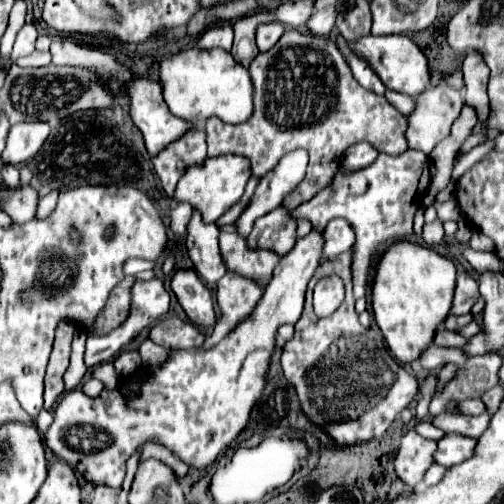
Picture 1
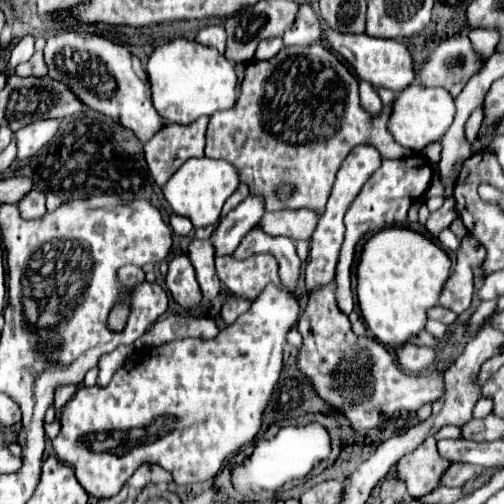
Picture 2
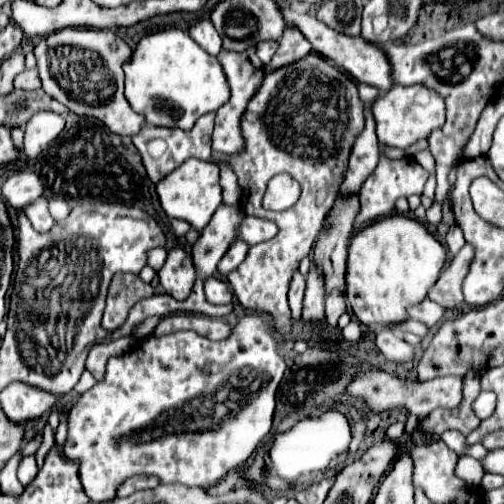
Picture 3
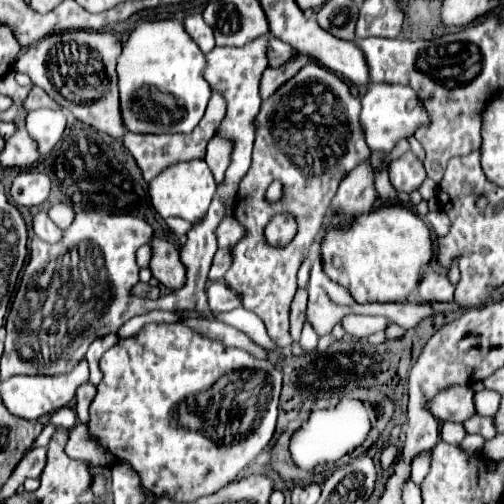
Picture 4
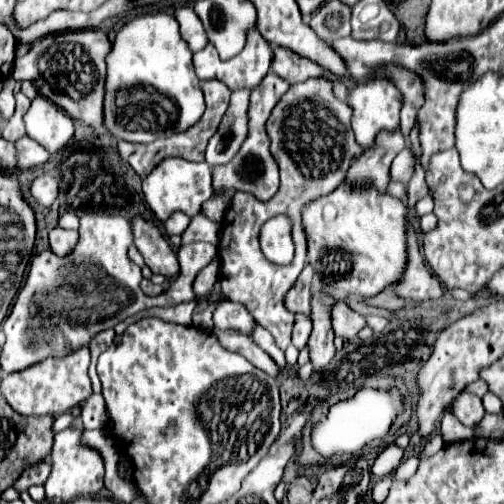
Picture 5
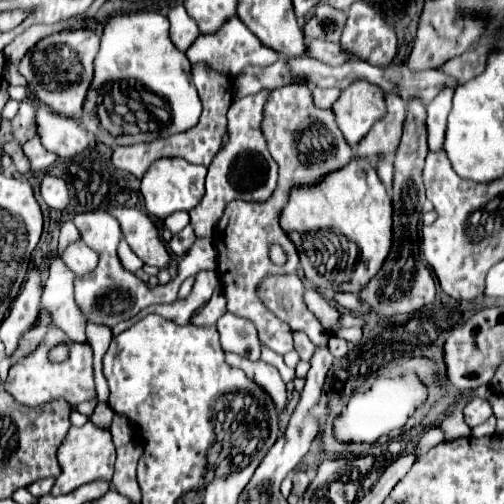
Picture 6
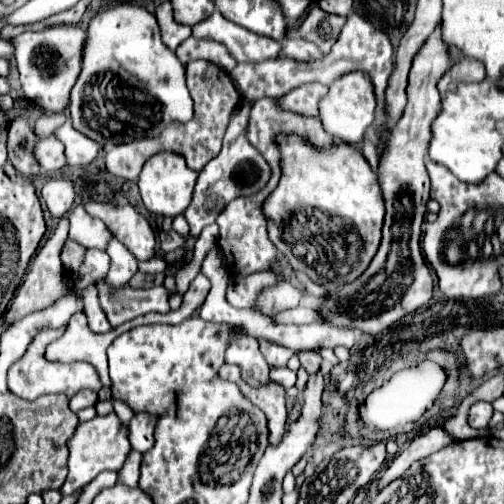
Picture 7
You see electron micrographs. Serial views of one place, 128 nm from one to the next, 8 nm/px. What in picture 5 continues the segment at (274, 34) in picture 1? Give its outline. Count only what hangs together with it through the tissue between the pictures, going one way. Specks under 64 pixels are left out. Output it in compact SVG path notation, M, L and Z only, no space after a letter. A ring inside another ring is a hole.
M274 48L272 70L278 76L284 76L284 80L288 80L290 84L312 76L322 76L322 68L318 64L290 52L290 48Z

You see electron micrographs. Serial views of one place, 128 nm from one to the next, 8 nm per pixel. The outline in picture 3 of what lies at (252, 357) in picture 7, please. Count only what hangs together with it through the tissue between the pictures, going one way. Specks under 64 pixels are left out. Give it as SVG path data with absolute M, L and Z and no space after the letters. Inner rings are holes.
M210 276L204 280L204 292L206 292L206 300L212 304L230 304L232 302L232 292L230 292L228 284L218 276Z

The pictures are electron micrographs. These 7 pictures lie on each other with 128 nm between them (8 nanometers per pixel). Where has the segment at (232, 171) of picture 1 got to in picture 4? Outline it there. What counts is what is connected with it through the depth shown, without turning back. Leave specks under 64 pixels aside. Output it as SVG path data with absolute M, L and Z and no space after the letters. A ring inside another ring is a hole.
M190 160L190 162L174 164L172 168L166 168L164 172L160 172L160 176L156 176L150 182L148 192L150 192L156 212L162 218L176 216L176 218L188 220L192 224L198 224L208 212L208 206L216 192L216 182L214 182L212 172L204 160Z

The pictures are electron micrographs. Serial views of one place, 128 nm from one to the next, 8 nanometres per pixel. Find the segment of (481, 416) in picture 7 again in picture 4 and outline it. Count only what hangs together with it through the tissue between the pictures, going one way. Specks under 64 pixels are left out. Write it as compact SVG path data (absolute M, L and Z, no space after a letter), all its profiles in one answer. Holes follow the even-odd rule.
M450 386L428 400L428 410L434 414L434 418L442 422L464 422L472 414L476 414L472 398L474 390L470 386Z

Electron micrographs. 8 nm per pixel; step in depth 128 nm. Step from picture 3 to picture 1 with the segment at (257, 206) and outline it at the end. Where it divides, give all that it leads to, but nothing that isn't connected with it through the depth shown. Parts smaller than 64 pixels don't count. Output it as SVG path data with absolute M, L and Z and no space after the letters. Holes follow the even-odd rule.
M286 30L270 50L260 52L252 60L250 76L256 86L252 118L244 124L226 124L208 118L208 156L248 156L252 160L254 176L262 178L284 154L306 148L310 152L308 172L300 186L286 196L286 208L296 208L326 188L346 148L356 142L366 140L378 152L388 154L404 152L408 148L404 138L408 116L400 114L384 96L362 88L354 80L344 56L330 36ZM220 232L220 250L224 252L228 270L254 278L262 286L268 284L268 274L272 274L272 268L276 268L276 260L280 260L280 256L272 250L248 248L246 238L242 238L238 232Z

